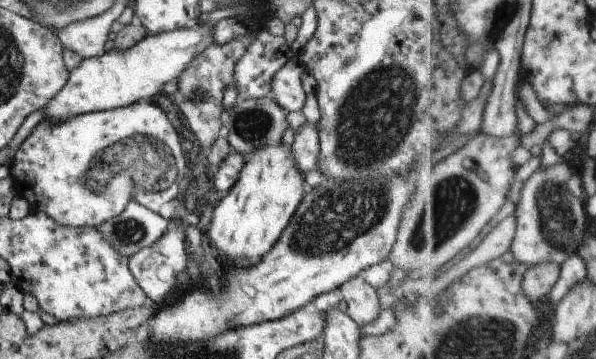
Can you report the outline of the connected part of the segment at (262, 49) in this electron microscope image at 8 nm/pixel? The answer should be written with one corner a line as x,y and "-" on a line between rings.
261,29
250,32
257,33
257,36
253,36
233,68
232,83
237,90
238,102
270,96
273,75
288,61
290,47
282,36

